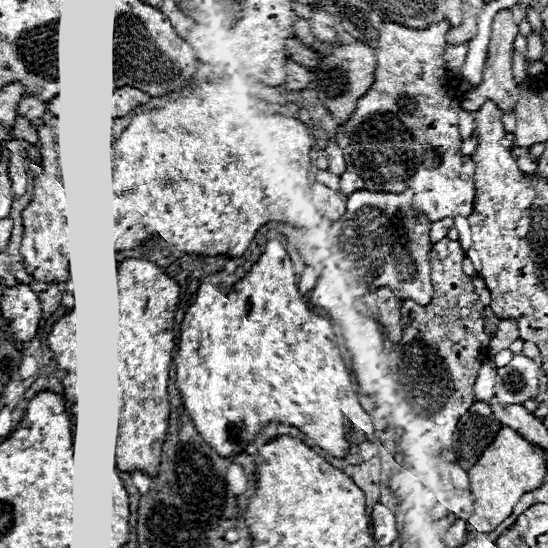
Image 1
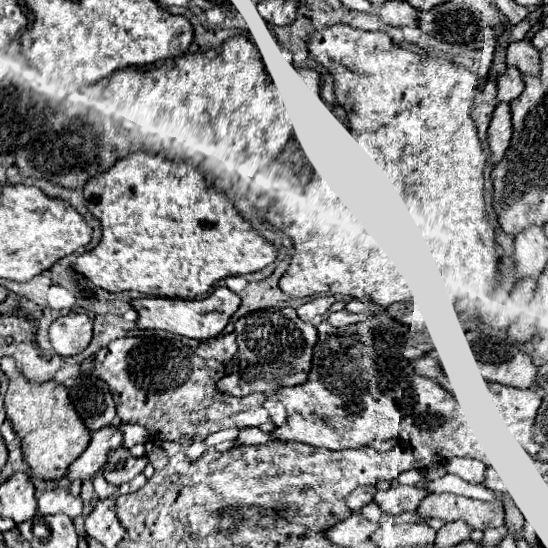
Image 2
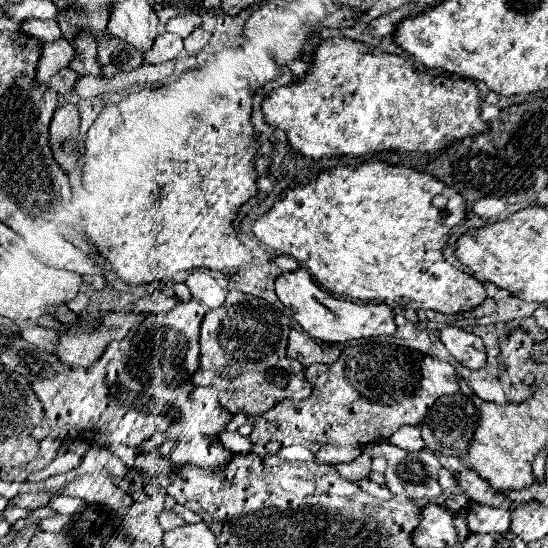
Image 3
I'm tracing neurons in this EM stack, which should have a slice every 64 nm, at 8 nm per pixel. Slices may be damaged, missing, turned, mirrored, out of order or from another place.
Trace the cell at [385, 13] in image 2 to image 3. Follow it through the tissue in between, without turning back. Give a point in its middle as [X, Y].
[167, 48]

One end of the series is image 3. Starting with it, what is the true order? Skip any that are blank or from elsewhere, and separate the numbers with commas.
3, 1, 2

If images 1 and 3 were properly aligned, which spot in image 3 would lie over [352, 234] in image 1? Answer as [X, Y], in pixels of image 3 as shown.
[238, 315]

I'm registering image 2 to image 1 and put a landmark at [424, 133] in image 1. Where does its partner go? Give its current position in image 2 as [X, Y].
[388, 400]

